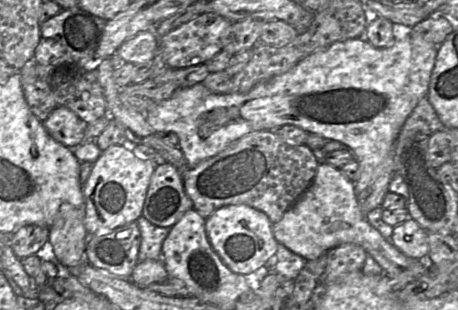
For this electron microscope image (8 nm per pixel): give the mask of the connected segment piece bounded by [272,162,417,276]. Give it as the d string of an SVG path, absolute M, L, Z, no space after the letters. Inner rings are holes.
M324 162L319 163L315 177L305 192L272 225L272 233L278 244L306 261L314 260L344 243L362 246L387 276L395 276L417 261L401 253L366 221L356 198L354 183L338 168Z

